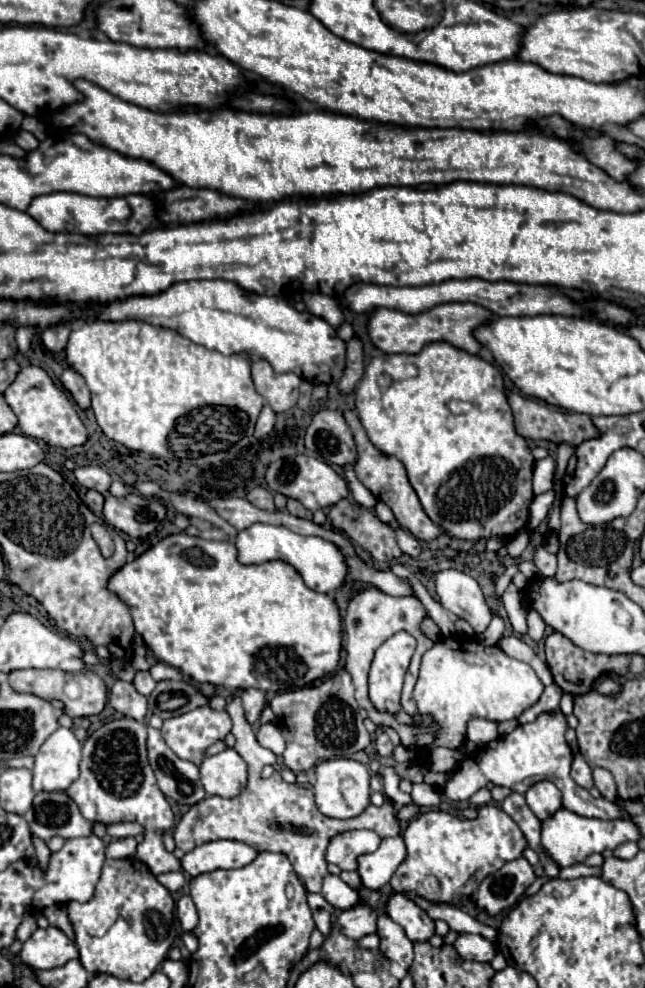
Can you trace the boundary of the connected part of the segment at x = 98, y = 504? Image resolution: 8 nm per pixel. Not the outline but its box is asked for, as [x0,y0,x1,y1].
[86,490,104,516]

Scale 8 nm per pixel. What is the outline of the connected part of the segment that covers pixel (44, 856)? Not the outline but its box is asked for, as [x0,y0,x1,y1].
[34,838,50,870]

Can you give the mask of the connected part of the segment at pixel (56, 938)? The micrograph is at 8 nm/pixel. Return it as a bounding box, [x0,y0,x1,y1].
[20,926,78,970]

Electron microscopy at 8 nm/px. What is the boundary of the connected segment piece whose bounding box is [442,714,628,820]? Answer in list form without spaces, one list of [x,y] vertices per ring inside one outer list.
[[[540,714],[538,720],[532,724],[520,724],[514,732],[500,736],[496,748],[480,748],[476,754],[468,756],[466,760],[460,762],[460,770],[452,770],[448,774],[444,788],[444,796],[452,802],[464,802],[468,800],[474,792],[484,788],[486,784],[494,786],[506,786],[512,792],[526,794],[528,788],[536,782],[550,780],[558,786],[564,798],[564,808],[586,818],[602,818],[602,820],[612,820],[612,818],[624,818],[628,816],[622,812],[614,802],[608,802],[606,798],[592,798],[588,790],[578,788],[570,776],[570,766],[572,766],[572,750],[564,738],[566,732],[566,716],[564,714]]]

